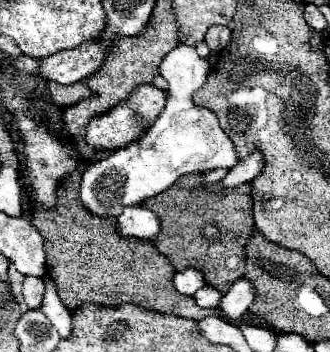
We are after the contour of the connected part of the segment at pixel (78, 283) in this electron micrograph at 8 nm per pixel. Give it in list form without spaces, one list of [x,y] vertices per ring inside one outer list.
[[[82,172],[68,174],[56,192],[54,208],[34,204],[32,224],[44,236],[48,276],[58,286],[58,296],[68,310],[76,310],[84,302],[100,306],[118,306],[124,302],[180,318],[202,320],[206,316],[224,318],[222,312],[200,308],[192,296],[184,296],[174,288],[174,266],[156,250],[150,240],[122,240],[116,234],[114,218],[96,218],[80,206],[78,188]]]

